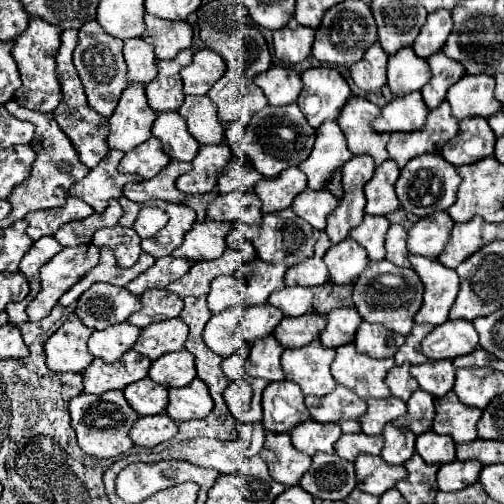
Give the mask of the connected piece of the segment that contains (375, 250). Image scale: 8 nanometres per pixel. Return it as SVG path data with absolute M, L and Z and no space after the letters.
M365 216L365 220L349 232L349 236L367 250L369 260L385 260L385 232L389 222L385 216Z

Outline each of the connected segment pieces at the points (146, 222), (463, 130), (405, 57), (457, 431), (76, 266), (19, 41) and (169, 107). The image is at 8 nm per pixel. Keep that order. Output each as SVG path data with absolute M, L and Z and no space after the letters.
M143 208L135 220L133 229L141 238L149 238L149 236L157 234L165 224L167 224L167 214L163 210Z
M469 118L459 122L459 132L443 146L441 156L453 166L473 164L481 158L493 156L495 136L485 118Z
M401 48L401 52L395 52L389 58L387 78L395 96L405 96L409 92L421 90L429 82L429 76L431 72L427 60L421 60L413 48Z
M449 392L443 398L435 400L435 420L433 430L437 434L449 434L457 444L471 442L477 438L477 420L481 418L481 410L467 408L457 400L455 392Z
M81 244L75 248L63 248L53 256L45 268L41 268L41 292L27 306L29 322L41 322L49 316L61 294L65 294L85 272L91 272L99 264L99 248L93 244Z
M29 18L27 30L15 38L13 46L13 58L21 72L21 88L15 92L15 100L29 108L39 112L53 112L61 102L61 86L55 74L55 54L59 50L61 28L41 20L41 18Z
M187 48L185 52L179 52L173 60L159 60L157 68L159 74L155 80L151 80L145 86L145 94L149 100L149 106L155 112L173 112L183 104L183 84L181 84L181 68L187 66L193 58L193 50Z

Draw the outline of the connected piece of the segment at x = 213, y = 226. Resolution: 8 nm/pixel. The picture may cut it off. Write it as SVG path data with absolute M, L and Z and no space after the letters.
M205 220L201 224L193 224L193 228L185 234L185 242L173 252L175 258L185 258L189 262L215 260L225 250L225 238L231 232L229 222L211 222Z

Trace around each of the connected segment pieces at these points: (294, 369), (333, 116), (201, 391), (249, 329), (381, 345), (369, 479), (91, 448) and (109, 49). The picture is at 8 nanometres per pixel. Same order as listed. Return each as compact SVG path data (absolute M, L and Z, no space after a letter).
M313 340L313 344L307 344L305 348L285 350L281 356L285 380L299 384L303 394L325 396L337 388L329 370L333 358L335 352L323 348L319 340Z
M329 66L309 68L301 74L303 90L299 94L297 106L313 128L319 128L325 120L337 120L341 108L351 96L347 80L339 70Z
M195 378L185 388L171 388L169 390L169 406L167 414L173 422L189 422L189 420L201 420L209 416L213 410L213 400L209 396L207 386Z
M271 304L261 306L249 306L245 308L245 316L239 322L239 334L251 344L259 338L267 338L273 334L273 328L281 322L283 314L273 308Z
M361 322L357 328L355 336L355 346L359 352L365 352L373 358L385 358L393 356L397 348L403 344L403 336L397 332L389 332L381 324L371 324L371 322Z
M361 454L355 460L355 472L357 472L357 488L375 496L381 496L389 488L395 488L395 484L407 476L403 466L391 468L391 464L381 460L381 456L373 454Z
M109 390L101 396L83 392L81 396L77 396L69 402L69 416L71 416L71 426L77 432L79 446L89 456L113 458L113 456L121 456L133 448L129 430L137 422L139 414L127 404L121 390Z
M95 20L87 22L79 30L79 44L73 52L73 62L75 62L75 68L83 82L89 106L109 118L117 106L121 92L127 88L127 82L125 82L127 66L125 66L125 58L123 58L123 42L109 36Z

